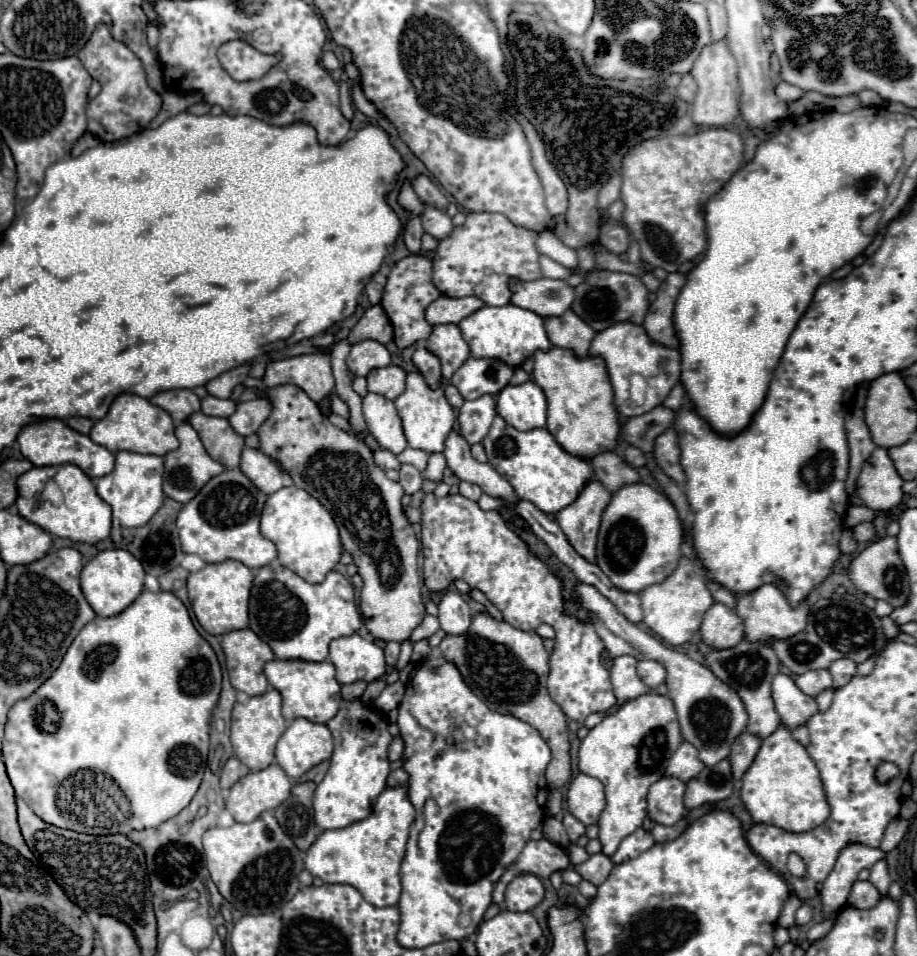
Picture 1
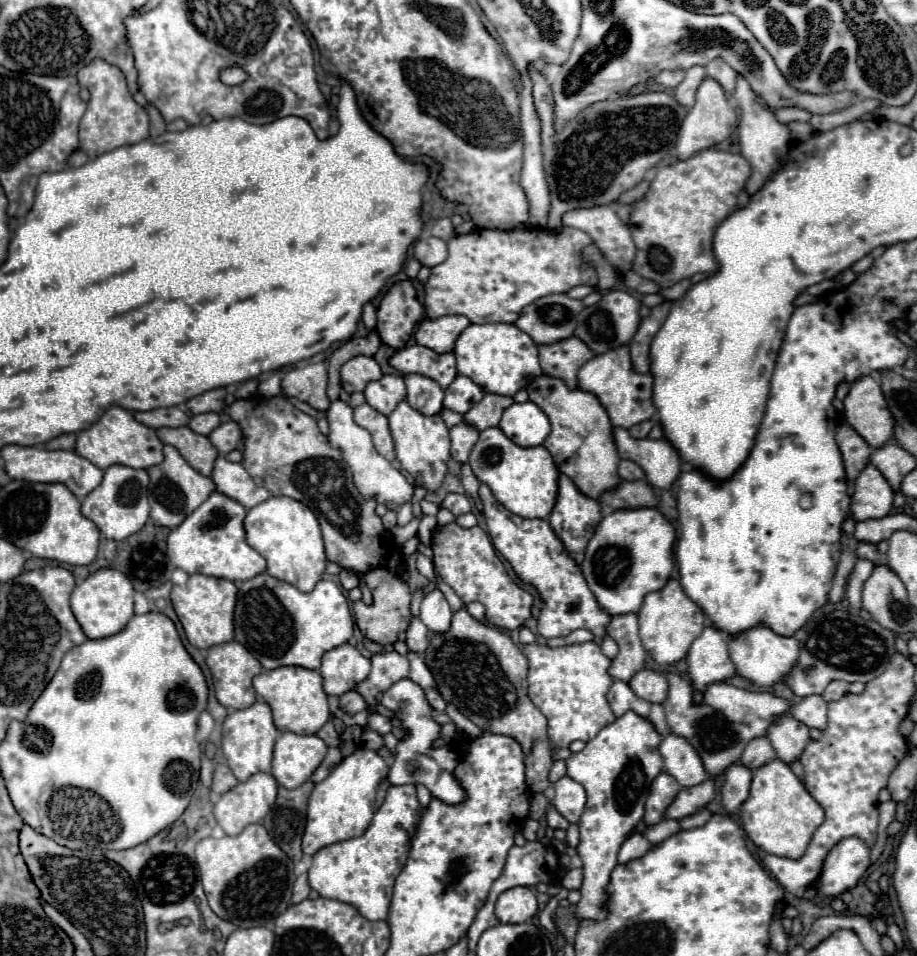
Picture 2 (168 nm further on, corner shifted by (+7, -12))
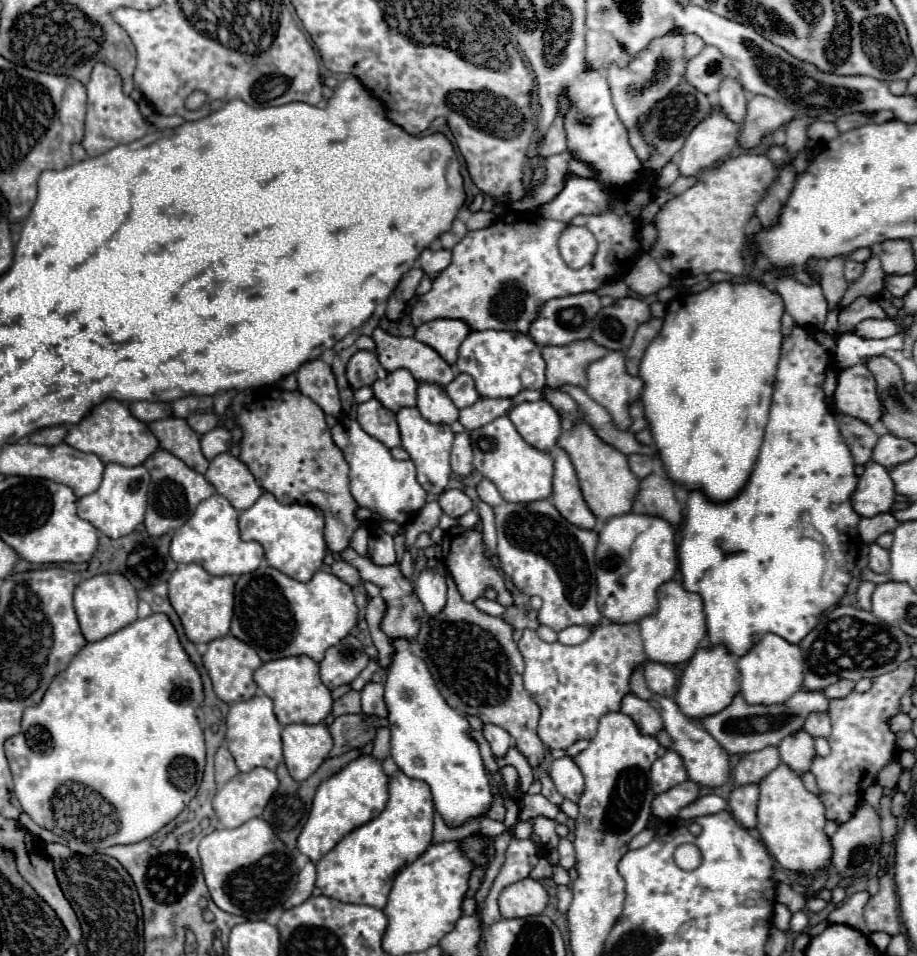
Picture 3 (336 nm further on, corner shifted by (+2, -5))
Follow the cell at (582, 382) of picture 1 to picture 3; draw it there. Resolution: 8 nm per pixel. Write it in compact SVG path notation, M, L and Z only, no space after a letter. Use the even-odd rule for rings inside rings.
M546 389L546 399L556 411L560 411L562 435L558 439L558 447L568 449L568 455L572 457L572 463L580 481L584 501L594 513L594 517L598 521L608 521L612 517L630 513L638 487L640 487L640 479L628 469L626 455L612 449L610 445L604 445L604 441L600 441L596 433L592 433L592 429L584 421L576 421L580 417L578 405L566 393Z

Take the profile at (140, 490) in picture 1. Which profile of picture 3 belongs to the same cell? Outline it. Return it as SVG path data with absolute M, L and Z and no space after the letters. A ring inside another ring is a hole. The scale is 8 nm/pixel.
M108 463L104 467L104 475L98 491L78 499L78 517L92 523L98 531L102 531L110 539L130 535L136 529L136 525L144 521L148 483L150 483L150 477L144 465L124 467L118 463Z

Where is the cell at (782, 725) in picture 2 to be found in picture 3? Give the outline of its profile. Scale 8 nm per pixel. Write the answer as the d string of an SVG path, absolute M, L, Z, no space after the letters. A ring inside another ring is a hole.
M804 731L794 733L792 737L786 737L778 745L778 751L780 751L780 761L784 765L788 765L796 775L810 771L812 759L816 757L814 739L808 737L808 733L804 733Z

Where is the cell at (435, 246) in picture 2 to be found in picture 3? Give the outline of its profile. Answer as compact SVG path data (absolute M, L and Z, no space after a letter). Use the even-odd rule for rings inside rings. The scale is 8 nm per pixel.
M424 249L424 253L418 257L418 263L420 263L420 269L430 277L430 279L436 279L448 265L450 265L450 251L430 251L430 249Z

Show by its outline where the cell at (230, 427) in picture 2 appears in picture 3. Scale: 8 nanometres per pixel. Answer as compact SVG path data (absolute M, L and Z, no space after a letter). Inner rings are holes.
M218 425L216 429L212 429L212 431L208 431L208 433L204 433L204 435L200 437L202 455L204 455L208 461L212 461L216 455L220 455L220 453L226 453L226 451L228 451L230 439L232 439L230 431L228 431L226 427Z

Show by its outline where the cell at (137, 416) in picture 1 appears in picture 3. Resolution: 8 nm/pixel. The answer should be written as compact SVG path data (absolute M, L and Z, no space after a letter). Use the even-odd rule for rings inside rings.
M102 401L90 409L90 413L76 425L68 427L66 443L82 453L94 453L102 463L118 463L126 467L142 465L156 449L158 441L152 431L132 417L130 409L120 401Z

